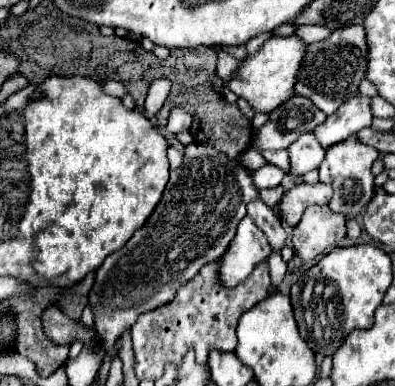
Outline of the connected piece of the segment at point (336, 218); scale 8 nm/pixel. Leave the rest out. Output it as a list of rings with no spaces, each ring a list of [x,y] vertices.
[[[310,206],[306,208],[300,224],[294,226],[292,246],[296,250],[296,256],[300,256],[304,262],[310,262],[322,256],[328,248],[334,248],[344,236],[346,236],[346,218],[342,214],[332,212],[328,206]]]

